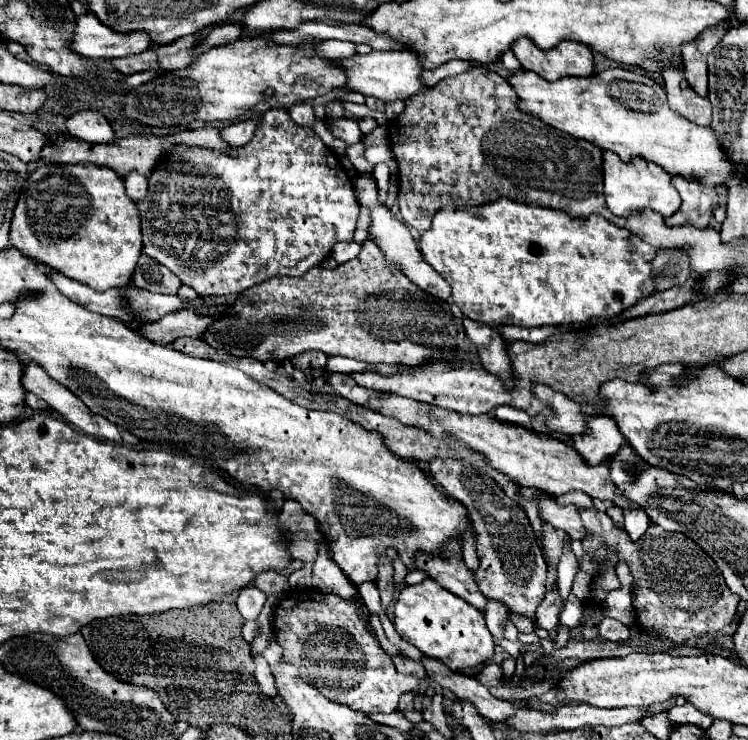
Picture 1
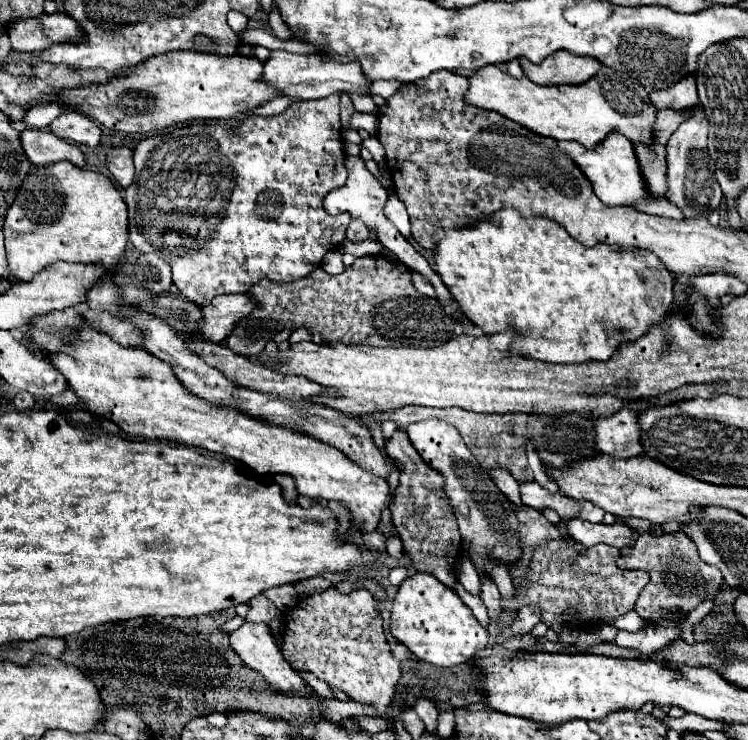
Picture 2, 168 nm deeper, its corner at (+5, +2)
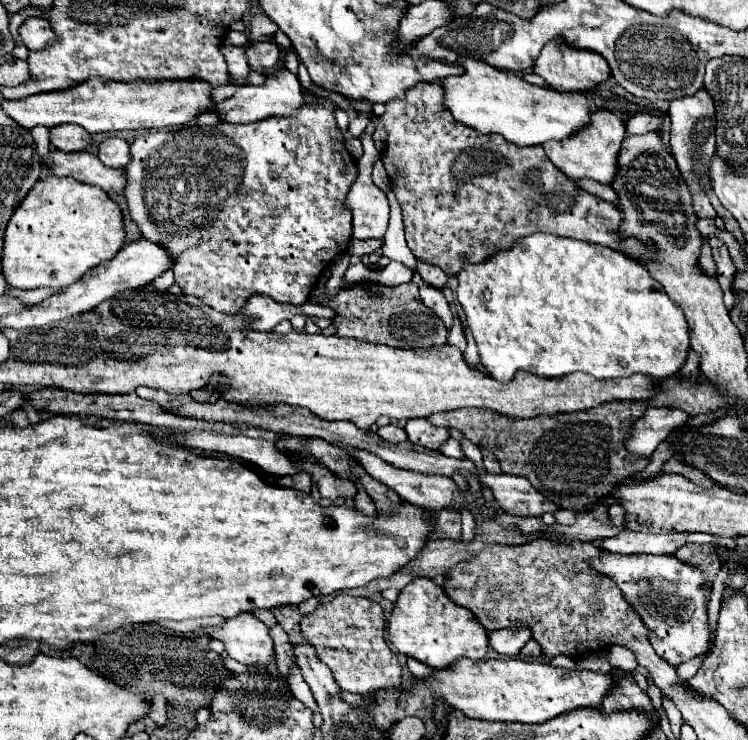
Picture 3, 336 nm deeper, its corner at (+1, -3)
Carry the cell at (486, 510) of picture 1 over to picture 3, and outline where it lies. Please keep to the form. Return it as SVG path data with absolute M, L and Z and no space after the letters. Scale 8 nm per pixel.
M411 420L411 422L407 422L405 432L407 432L407 436L409 436L409 440L413 444L419 444L419 446L425 446L425 448L429 448L429 446L439 448L449 438L447 428L431 426L431 422L427 422L427 420Z

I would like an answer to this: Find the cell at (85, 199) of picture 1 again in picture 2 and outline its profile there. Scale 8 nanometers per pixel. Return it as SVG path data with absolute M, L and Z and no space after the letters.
M61 161L31 171L5 217L5 249L11 275L31 281L55 261L101 265L107 273L121 265L127 247L127 205L119 187L103 173Z

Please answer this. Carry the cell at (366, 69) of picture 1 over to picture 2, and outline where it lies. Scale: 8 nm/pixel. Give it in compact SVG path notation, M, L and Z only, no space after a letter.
M271 51L269 59L265 61L263 77L279 89L281 95L295 97L299 101L307 99L321 99L335 93L355 93L355 95L369 95L373 81L363 77L363 69L359 63L341 63L335 57L327 57L321 53L313 55L293 55L287 51Z

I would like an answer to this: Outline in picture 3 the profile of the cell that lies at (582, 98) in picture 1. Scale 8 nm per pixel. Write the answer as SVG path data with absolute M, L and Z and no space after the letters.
M463 58L461 66L465 68L465 72L461 76L449 76L449 78L441 80L441 86L445 90L443 106L447 106L447 110L451 112L451 116L457 122L475 128L479 134L501 134L507 142L513 142L517 146L533 146L533 144L537 146L537 144L543 144L547 140L563 140L569 134L573 134L575 130L587 126L591 112L603 108L603 100L599 96L589 98L583 92L567 92L565 94L565 92L539 88L539 86L525 82L515 72L495 70L491 64L487 64L483 60Z

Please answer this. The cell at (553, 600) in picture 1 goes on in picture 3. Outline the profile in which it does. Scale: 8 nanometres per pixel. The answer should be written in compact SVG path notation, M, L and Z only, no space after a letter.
M503 628L489 634L489 646L503 656L517 656L531 638L529 628Z

